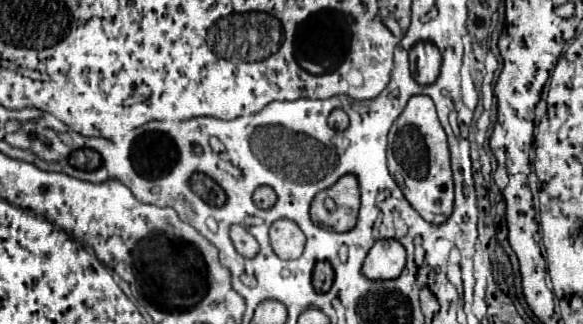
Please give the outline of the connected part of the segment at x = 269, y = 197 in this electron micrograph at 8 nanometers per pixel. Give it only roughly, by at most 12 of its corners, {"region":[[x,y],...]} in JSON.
{"region":[[271,187],[253,193],[257,207],[269,209],[277,201]]}

